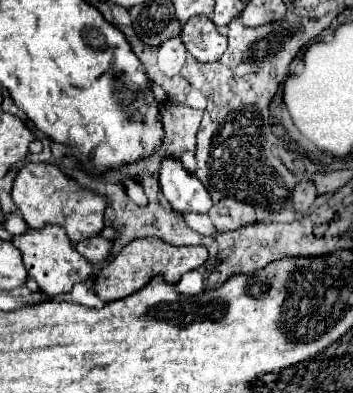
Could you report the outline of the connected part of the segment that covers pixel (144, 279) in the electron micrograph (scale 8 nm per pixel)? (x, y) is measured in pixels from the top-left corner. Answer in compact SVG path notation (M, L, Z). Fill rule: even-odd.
M141 238L127 244L121 250L121 254L117 254L115 260L109 262L97 274L93 288L101 300L113 302L113 300L131 296L133 292L139 292L157 274L161 274L169 284L177 284L185 272L199 268L205 260L207 260L207 250L201 246L173 246L159 238Z

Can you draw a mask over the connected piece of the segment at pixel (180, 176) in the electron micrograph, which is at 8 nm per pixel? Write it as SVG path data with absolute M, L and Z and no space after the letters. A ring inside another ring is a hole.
M161 160L159 182L171 208L183 212L209 212L211 196L199 178L185 170L181 160Z

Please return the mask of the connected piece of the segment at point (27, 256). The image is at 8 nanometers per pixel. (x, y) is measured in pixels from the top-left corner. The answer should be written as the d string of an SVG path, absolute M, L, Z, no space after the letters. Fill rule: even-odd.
M45 226L43 230L29 228L25 234L13 236L11 242L23 254L23 264L25 264L27 274L39 284L41 292L47 296L69 294L75 284L89 282L93 278L91 276L91 270L93 270L91 262L85 260L75 250L75 244L69 240L69 236L65 236L65 230L61 226Z

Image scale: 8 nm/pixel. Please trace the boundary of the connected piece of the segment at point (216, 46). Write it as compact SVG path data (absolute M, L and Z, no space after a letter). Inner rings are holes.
M193 16L181 32L181 40L189 54L199 62L215 62L227 48L227 38L221 36L207 16Z

